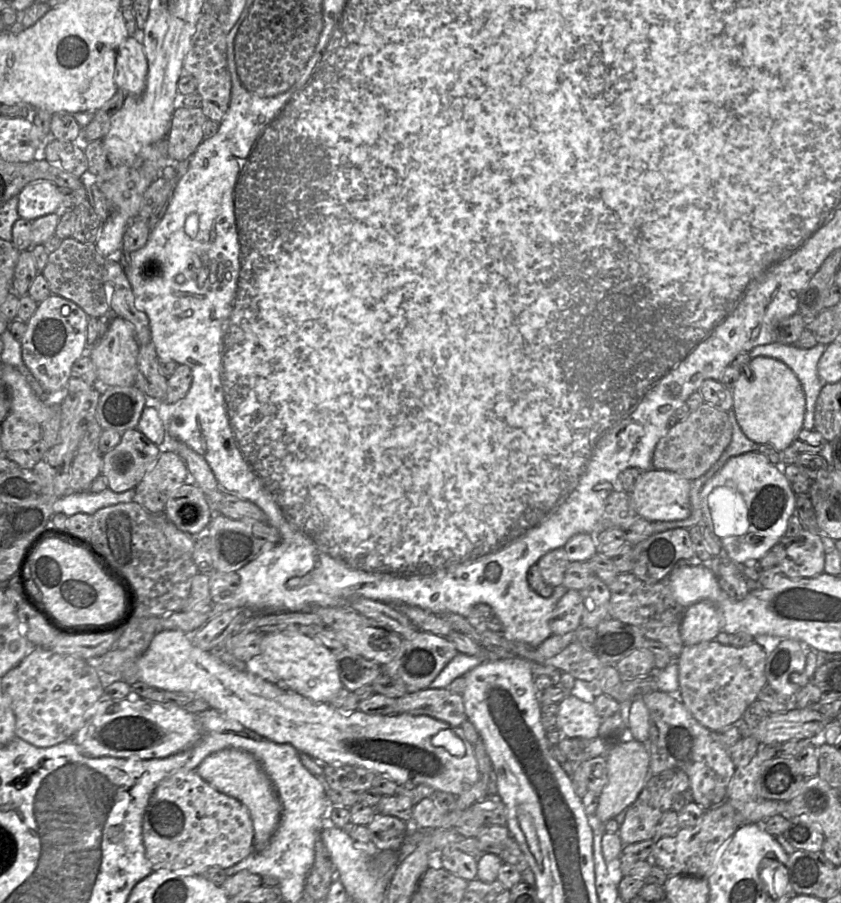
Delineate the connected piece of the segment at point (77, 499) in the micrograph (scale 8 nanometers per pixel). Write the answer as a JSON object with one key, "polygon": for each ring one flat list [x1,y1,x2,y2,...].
{"polygon":[[110,488,98,493,89,491,68,493,54,503,53,511,54,514,63,513,68,517,77,513,93,515,99,509,107,506,133,502,135,495,135,489,117,493]]}

